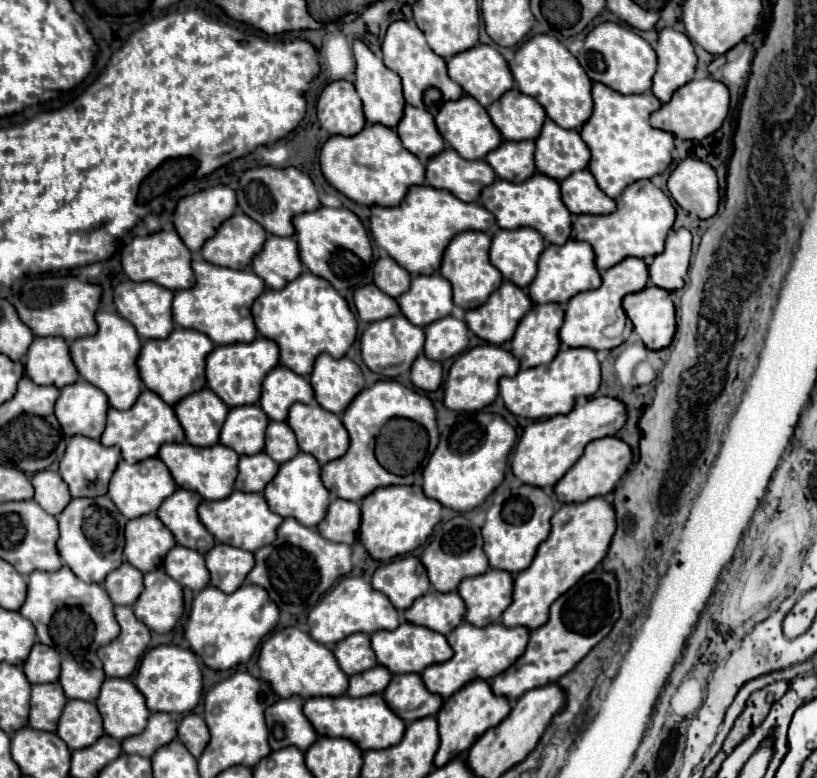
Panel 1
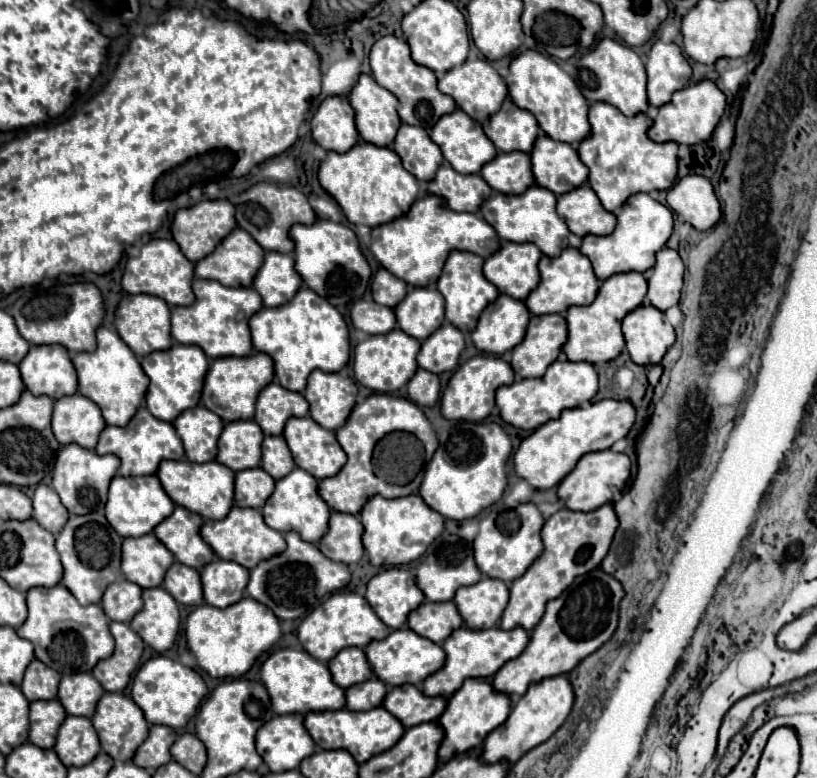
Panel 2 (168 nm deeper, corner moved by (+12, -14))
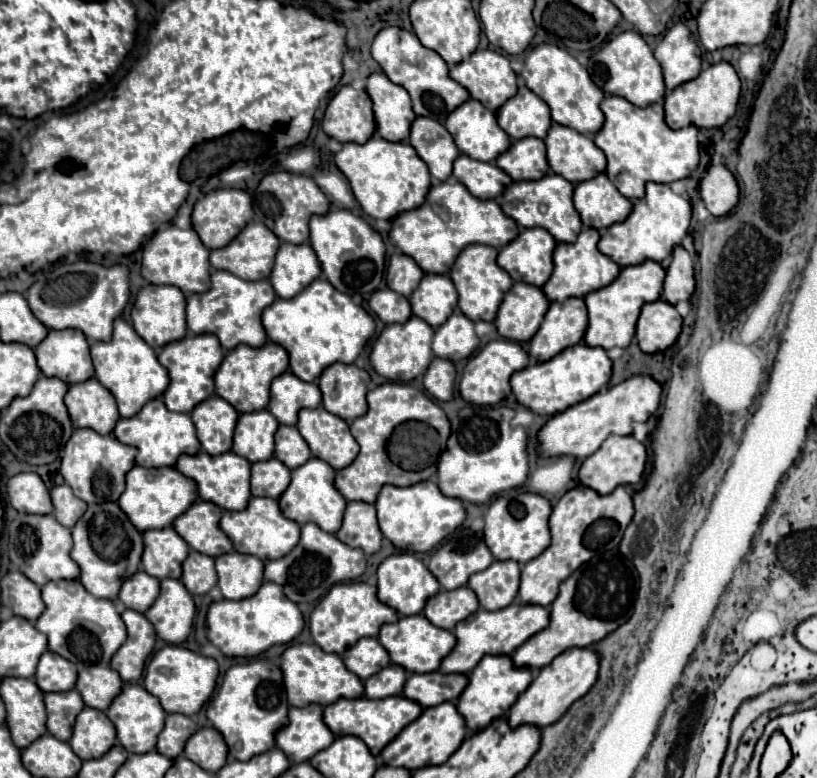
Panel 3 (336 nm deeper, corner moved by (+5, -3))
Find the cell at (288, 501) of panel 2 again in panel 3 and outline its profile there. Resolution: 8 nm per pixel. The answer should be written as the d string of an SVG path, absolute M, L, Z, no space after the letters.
M310 458L306 464L300 468L292 470L292 482L286 488L286 492L280 496L280 508L282 514L298 524L308 524L314 522L318 524L324 532L338 532L342 526L342 516L346 510L346 500L344 496L334 488L334 468L320 460L320 458Z

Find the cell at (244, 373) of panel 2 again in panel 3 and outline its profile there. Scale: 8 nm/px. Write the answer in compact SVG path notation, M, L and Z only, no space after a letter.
M268 342L262 348L250 348L246 344L236 346L230 350L220 364L214 382L216 382L216 394L230 402L238 412L256 412L264 410L270 400L270 384L276 376L284 374L288 368L288 352L274 342Z

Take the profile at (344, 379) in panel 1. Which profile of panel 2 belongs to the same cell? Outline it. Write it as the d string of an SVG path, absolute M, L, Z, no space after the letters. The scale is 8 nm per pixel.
M315 369L307 379L303 397L309 403L311 419L329 431L335 431L347 421L355 405L357 385L353 379L339 373L325 373Z

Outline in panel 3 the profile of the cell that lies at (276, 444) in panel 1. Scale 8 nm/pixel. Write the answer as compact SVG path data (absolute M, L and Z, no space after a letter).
M280 426L276 432L276 452L274 456L284 462L290 470L302 466L310 460L312 452L306 440L300 436L296 426Z

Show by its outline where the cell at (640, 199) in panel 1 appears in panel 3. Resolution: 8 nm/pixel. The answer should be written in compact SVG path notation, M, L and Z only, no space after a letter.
M646 184L646 196L634 202L632 214L620 222L608 228L608 232L602 236L598 248L606 256L610 256L618 266L636 266L646 260L662 262L672 254L676 246L682 246L682 240L688 234L692 218L692 204L690 200L674 194L668 184Z

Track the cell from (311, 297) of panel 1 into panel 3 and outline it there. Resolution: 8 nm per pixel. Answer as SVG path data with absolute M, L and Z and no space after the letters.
M316 278L308 288L290 300L274 300L264 314L262 324L272 342L290 354L290 370L304 382L314 382L324 368L334 362L352 364L374 336L374 318L344 292L338 292L328 280Z

